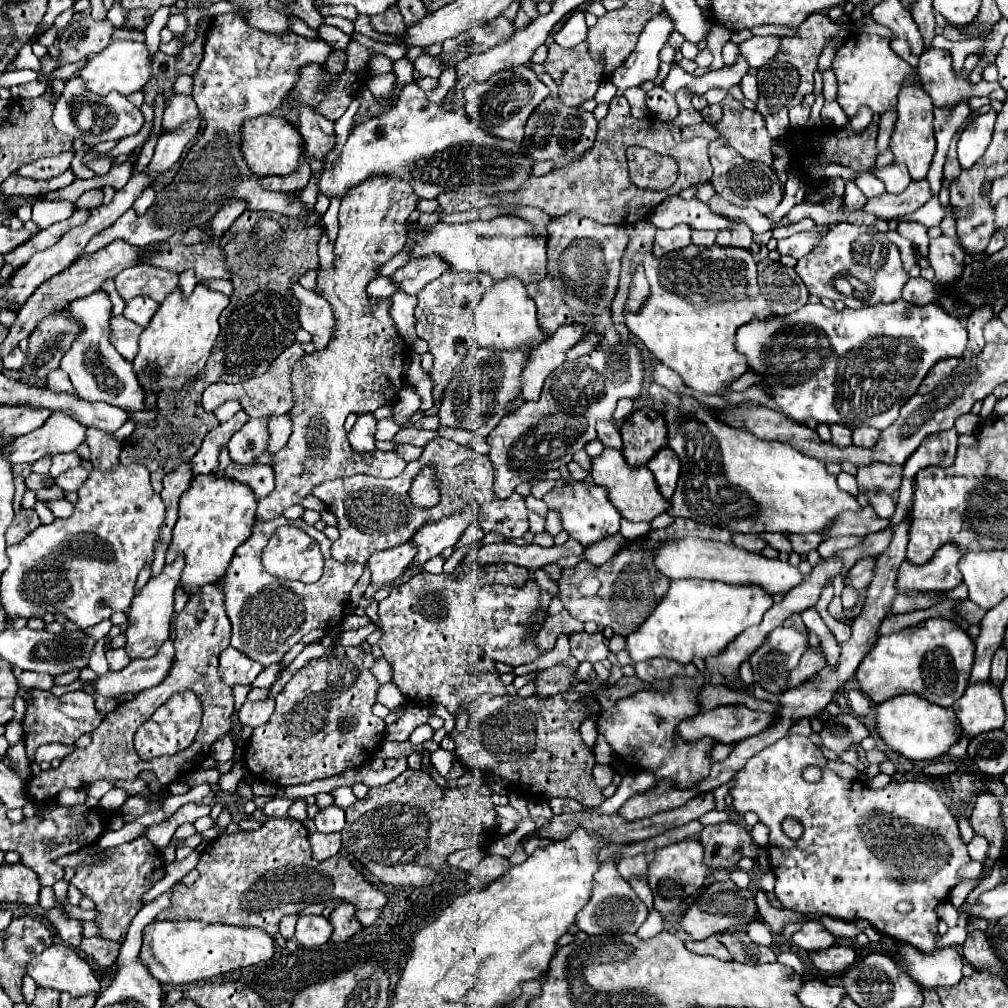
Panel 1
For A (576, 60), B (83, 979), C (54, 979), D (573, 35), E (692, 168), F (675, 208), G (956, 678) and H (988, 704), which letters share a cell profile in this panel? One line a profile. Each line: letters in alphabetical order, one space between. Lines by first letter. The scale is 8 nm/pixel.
A
B C
D
E
F
G
H

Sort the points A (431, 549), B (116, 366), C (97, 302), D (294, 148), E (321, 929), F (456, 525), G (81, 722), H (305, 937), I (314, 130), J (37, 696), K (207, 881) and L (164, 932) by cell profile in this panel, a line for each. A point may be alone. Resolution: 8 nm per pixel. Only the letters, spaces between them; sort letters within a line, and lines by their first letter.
A F
B C
D
E H
G J
I
K
L

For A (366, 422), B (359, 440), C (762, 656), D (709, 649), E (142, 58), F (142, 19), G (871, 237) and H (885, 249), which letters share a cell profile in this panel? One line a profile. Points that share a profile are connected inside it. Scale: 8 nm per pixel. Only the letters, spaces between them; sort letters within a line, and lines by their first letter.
A B
C
D
E
F
G H

